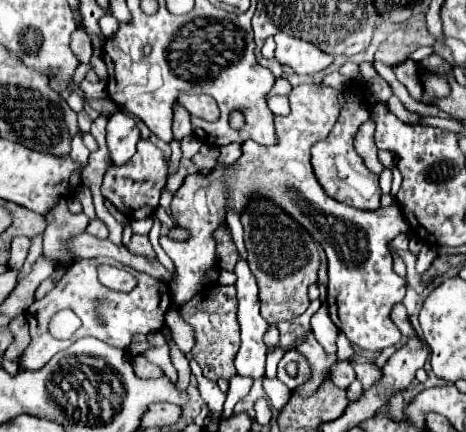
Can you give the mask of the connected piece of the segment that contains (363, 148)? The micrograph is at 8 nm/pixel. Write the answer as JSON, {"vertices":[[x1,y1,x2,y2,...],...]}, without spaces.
{"vertices":[[368,120,366,124,362,124,362,128,358,130,358,136,356,136,356,152,364,158,364,164,374,170,376,174,380,174,384,170,384,166,380,164,378,160,378,150,376,150,376,144,374,144,374,128,376,128,376,122,374,120]]}

